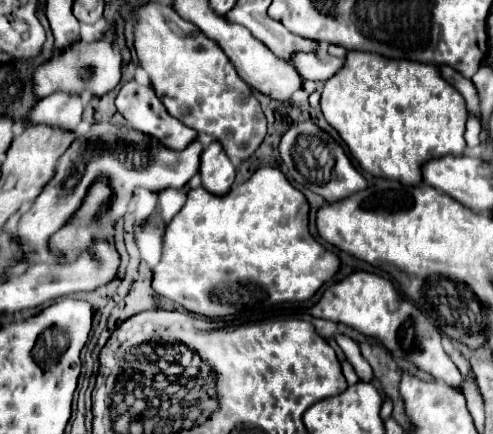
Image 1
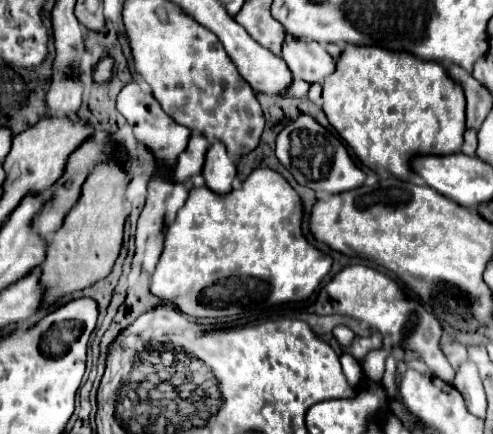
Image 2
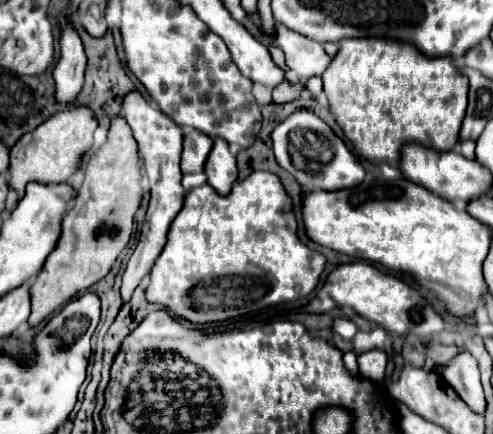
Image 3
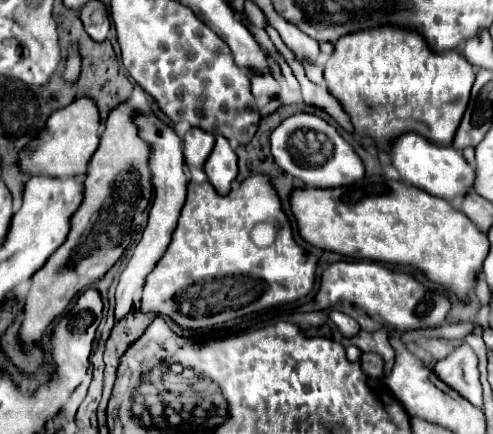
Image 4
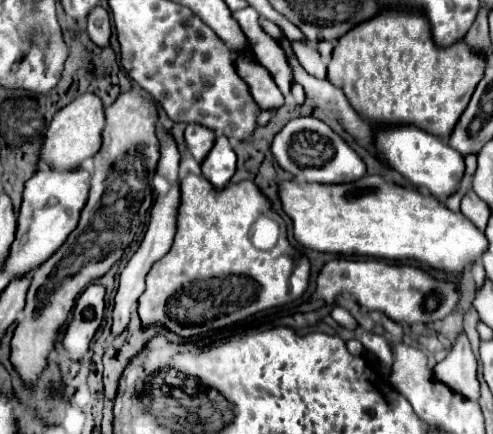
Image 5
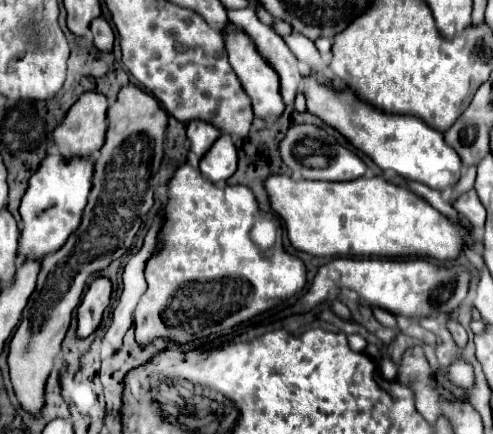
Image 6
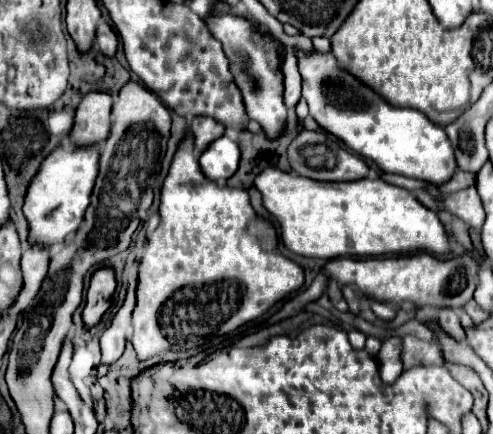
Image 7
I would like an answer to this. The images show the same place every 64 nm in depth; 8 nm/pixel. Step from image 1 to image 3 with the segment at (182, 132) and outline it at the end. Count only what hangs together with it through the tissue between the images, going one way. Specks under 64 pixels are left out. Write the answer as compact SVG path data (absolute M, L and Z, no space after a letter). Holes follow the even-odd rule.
M130 90L122 100L122 116L126 118L128 126L132 128L132 134L138 142L138 150L144 158L144 170L150 178L150 204L146 210L146 220L142 224L142 232L136 244L134 254L128 260L124 280L122 280L122 298L124 302L130 300L132 290L142 284L144 276L148 274L150 266L162 252L166 244L166 232L176 218L176 214L182 208L182 172L180 172L180 154L182 154L182 142L184 134L182 130L164 114L156 104L152 104L148 98L144 98L138 90Z

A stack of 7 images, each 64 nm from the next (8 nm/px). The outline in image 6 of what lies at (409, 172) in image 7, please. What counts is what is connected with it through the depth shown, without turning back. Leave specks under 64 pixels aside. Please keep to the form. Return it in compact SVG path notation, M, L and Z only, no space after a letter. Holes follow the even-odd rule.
M304 78L302 92L308 102L308 110L320 116L324 122L334 126L344 134L358 150L368 154L382 170L394 170L396 174L422 182L434 190L448 190L460 178L462 160L454 148L444 142L444 134L432 130L422 120L414 116L388 116L376 108L370 108L358 100L348 88L342 88L340 94L330 92L324 86L318 86L314 78Z

